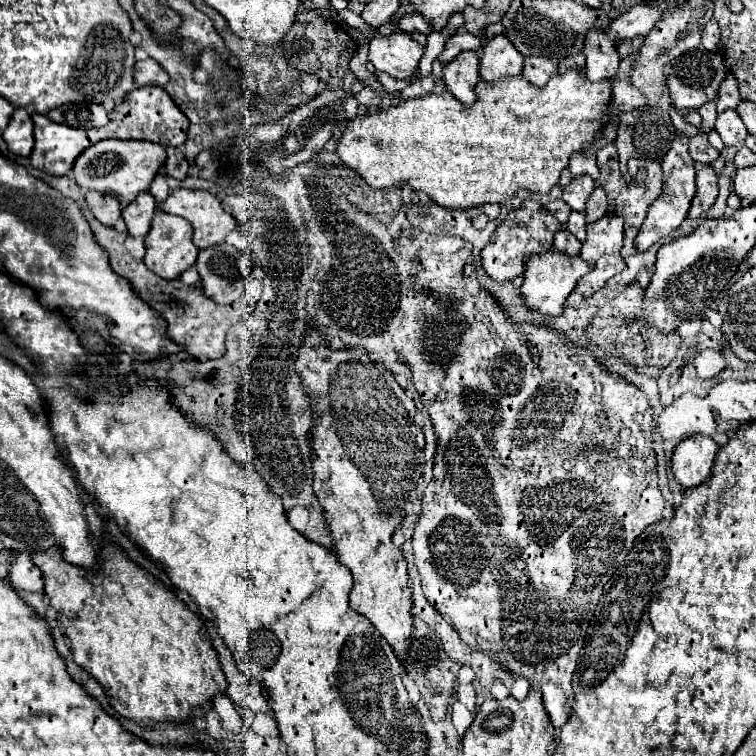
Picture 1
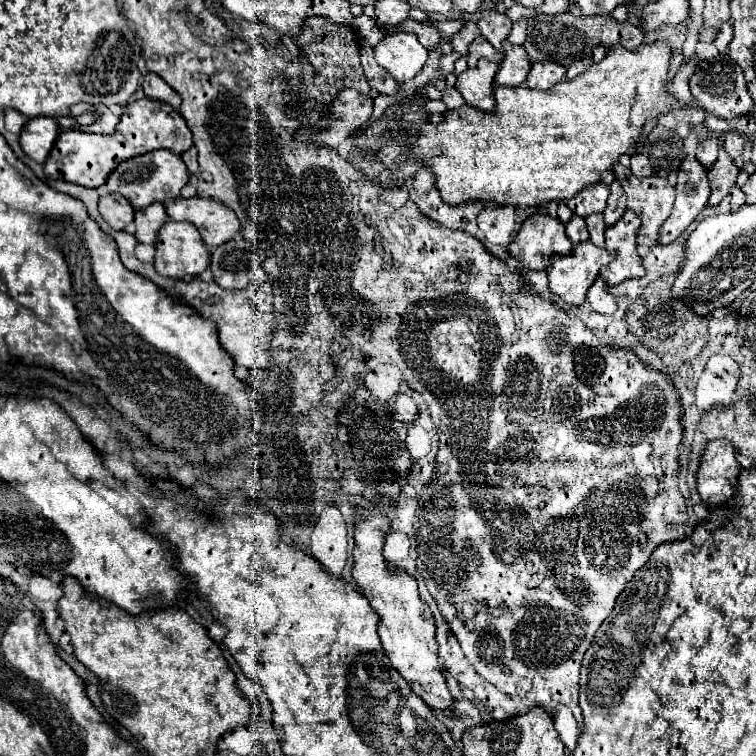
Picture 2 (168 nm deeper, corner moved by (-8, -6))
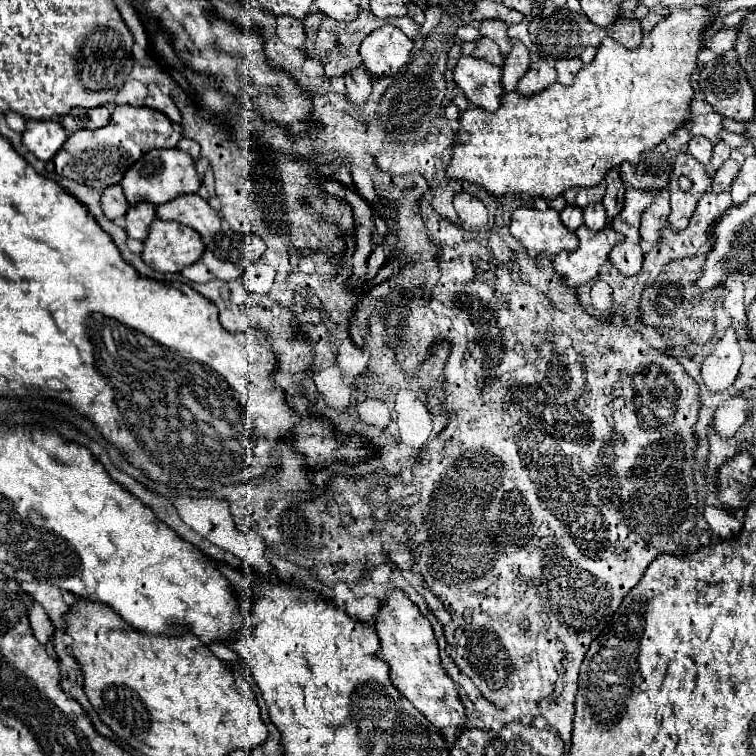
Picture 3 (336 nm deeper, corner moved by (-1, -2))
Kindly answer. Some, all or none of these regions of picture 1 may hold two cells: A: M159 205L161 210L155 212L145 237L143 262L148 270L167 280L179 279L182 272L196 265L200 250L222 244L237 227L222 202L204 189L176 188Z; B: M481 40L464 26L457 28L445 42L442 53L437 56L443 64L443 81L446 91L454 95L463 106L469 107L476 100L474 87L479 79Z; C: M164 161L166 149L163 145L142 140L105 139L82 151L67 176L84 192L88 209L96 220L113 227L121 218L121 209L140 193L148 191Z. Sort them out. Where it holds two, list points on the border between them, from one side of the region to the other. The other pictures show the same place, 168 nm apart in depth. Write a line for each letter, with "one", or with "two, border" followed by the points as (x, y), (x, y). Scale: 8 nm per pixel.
A: two, border (161, 210), (183, 217), (191, 226), (193, 243), (200, 249)
B: two, border (479, 52), (477, 50), (462, 51), (443, 65)
C: two, border (84, 192), (93, 189), (102, 193), (110, 193), (118, 201), (121, 208)

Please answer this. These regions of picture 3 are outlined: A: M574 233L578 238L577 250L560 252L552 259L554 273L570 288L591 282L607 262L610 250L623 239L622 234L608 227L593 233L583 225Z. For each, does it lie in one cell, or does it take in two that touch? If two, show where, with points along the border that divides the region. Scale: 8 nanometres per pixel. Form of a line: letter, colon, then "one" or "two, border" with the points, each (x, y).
A: one

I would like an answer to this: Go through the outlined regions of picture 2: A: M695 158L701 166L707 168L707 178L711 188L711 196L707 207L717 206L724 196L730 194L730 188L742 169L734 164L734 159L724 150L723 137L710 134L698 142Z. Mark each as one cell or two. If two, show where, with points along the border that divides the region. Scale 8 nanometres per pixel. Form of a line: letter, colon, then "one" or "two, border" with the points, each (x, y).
A: two, border (718, 136), (718, 155), (713, 164), (707, 169)

